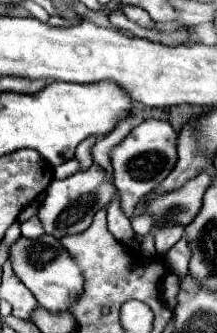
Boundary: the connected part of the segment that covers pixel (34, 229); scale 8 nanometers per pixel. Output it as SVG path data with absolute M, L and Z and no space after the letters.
M31 217L29 221L21 223L21 235L23 237L29 237L29 239L35 239L35 237L41 237L43 235L43 227L41 227L41 221L35 217Z

